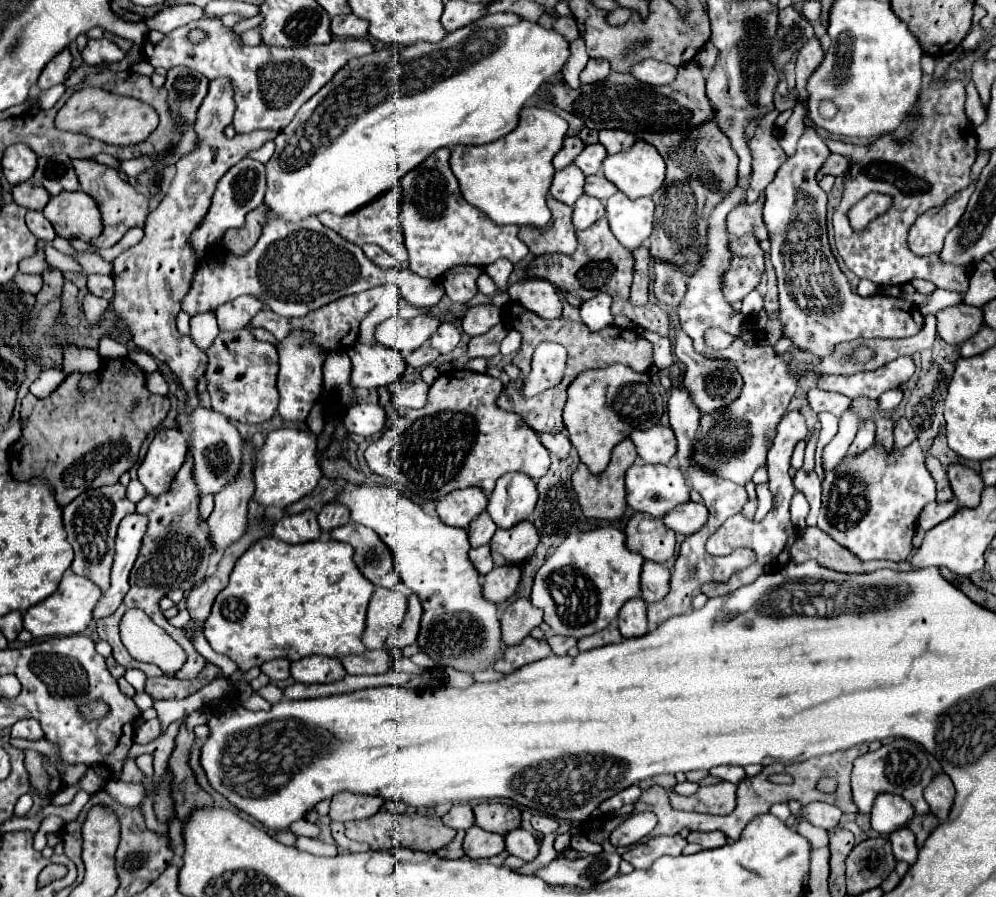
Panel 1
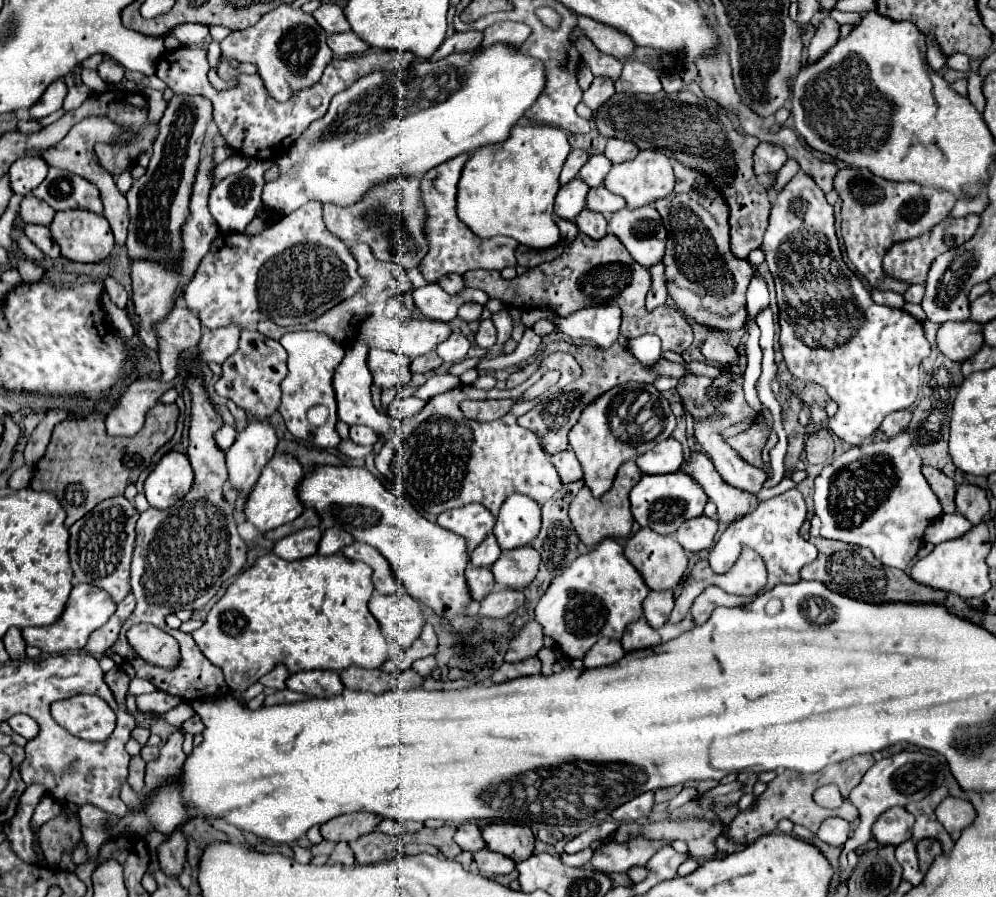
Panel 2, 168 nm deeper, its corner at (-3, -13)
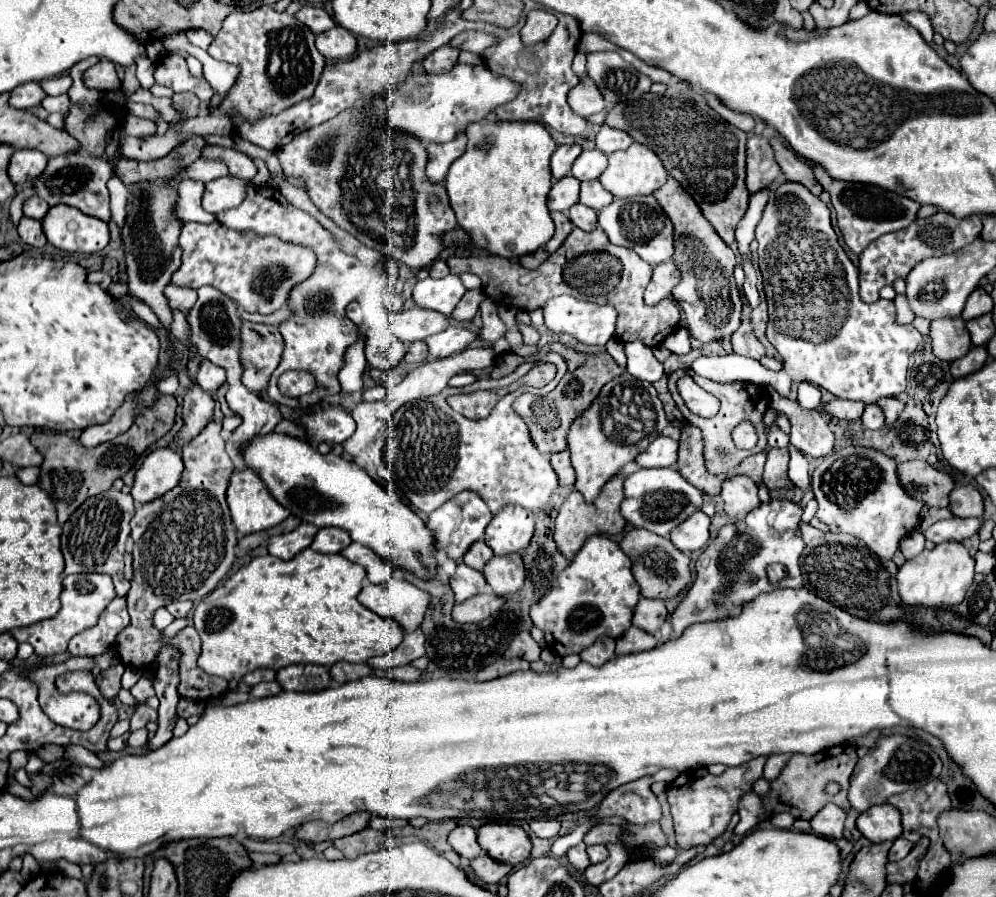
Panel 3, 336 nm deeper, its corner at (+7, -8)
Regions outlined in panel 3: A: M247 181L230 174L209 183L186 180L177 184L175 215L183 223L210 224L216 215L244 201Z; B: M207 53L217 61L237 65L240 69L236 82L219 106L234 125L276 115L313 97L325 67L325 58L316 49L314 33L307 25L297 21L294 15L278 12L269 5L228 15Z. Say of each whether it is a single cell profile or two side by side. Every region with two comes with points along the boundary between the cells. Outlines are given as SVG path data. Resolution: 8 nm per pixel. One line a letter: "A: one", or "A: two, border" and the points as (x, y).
A: two, border (205, 184), (200, 204), (215, 215)
B: one

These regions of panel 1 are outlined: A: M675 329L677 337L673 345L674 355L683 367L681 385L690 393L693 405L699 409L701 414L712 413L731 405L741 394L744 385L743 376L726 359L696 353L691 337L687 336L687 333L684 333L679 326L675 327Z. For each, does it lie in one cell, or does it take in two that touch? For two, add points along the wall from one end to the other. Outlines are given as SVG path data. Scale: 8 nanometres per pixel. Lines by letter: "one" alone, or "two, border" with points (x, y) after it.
A: one

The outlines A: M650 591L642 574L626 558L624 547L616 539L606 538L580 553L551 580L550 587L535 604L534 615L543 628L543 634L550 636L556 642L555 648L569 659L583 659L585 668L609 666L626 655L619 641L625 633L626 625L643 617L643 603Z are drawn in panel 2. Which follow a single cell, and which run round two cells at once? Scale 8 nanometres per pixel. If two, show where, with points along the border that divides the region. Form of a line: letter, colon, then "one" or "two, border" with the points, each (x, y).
A: two, border (618, 641), (612, 637), (602, 637), (583, 658)

